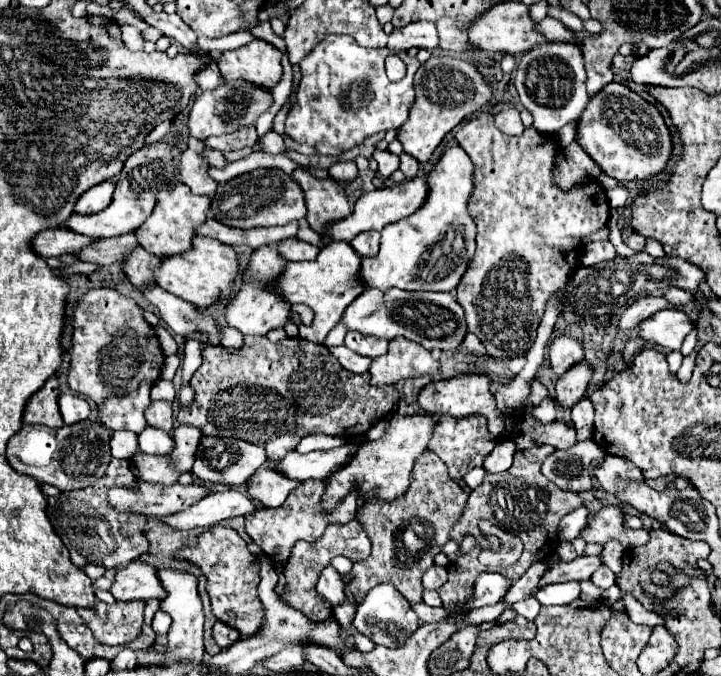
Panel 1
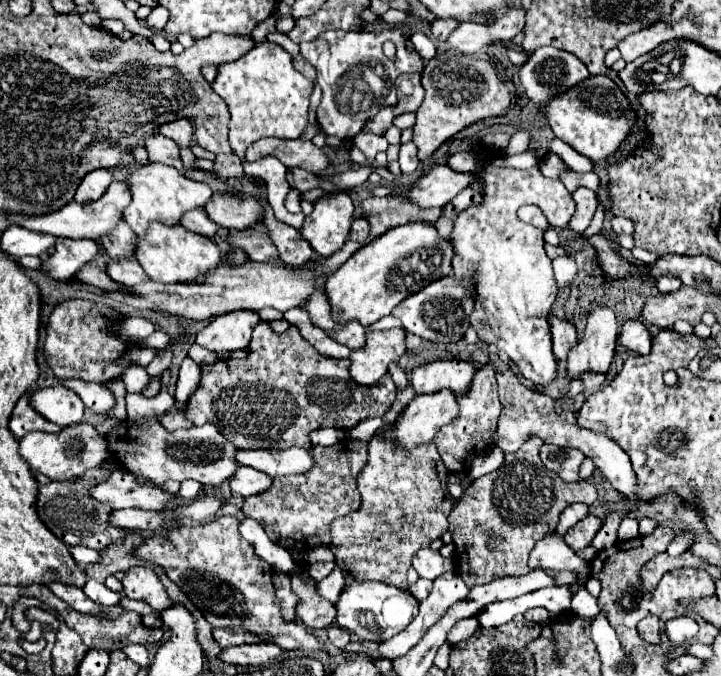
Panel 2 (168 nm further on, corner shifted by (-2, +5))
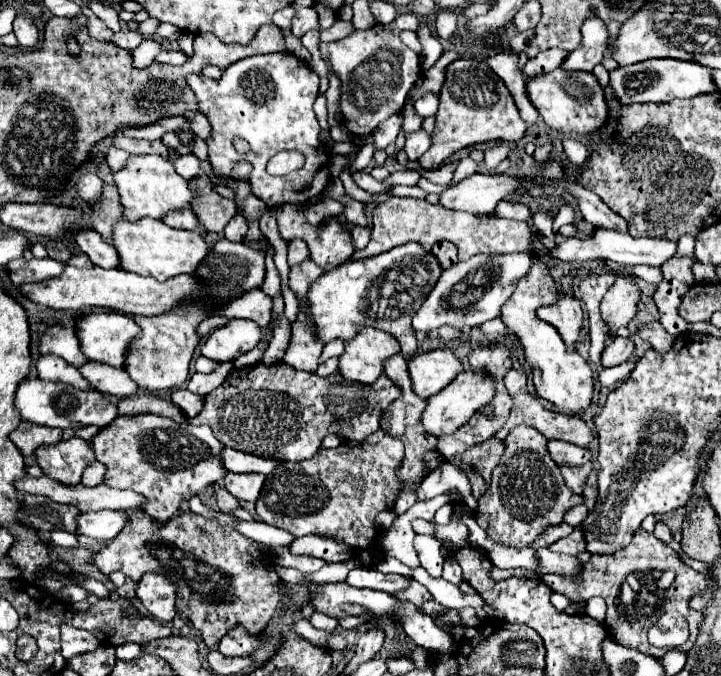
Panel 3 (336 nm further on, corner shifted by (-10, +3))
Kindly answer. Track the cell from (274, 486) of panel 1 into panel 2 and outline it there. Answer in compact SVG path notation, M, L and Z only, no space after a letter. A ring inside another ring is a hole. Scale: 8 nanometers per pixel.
M242 466L240 470L236 470L236 474L232 474L230 478L230 488L234 494L240 494L244 498L252 496L252 494L260 494L264 490L268 490L272 486L272 478L266 476L264 472L252 470L248 466Z

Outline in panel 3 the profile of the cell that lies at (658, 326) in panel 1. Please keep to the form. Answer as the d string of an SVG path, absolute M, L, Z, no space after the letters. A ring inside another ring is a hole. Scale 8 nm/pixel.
M618 336L602 352L602 366L618 366L622 362L628 362L634 358L634 350L636 344L630 338Z

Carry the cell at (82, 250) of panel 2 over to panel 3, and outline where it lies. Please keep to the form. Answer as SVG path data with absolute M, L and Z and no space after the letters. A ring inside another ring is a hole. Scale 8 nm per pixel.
M20 258L20 260L12 260L12 264L8 264L10 278L18 286L34 284L34 282L42 282L42 280L60 276L64 268L66 268L64 262L58 262L58 260L52 260L52 258L44 258L44 260L32 258L30 262Z

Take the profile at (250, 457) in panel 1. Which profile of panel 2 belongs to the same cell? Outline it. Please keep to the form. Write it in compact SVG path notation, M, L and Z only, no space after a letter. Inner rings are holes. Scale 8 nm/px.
M124 420L106 434L106 440L108 452L124 470L136 476L136 482L150 482L154 486L162 486L166 480L196 480L202 486L218 486L240 466L234 460L236 446L212 424L168 432L156 420L144 420L142 424Z

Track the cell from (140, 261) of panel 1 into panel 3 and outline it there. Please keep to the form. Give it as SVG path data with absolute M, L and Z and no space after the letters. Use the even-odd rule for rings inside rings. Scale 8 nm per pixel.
M108 180L108 182L104 182L104 196L102 196L102 200L92 204L90 222L92 222L94 230L108 244L112 244L112 228L114 228L114 224L120 222L120 218L124 218L124 208L120 206L116 184L112 180Z

